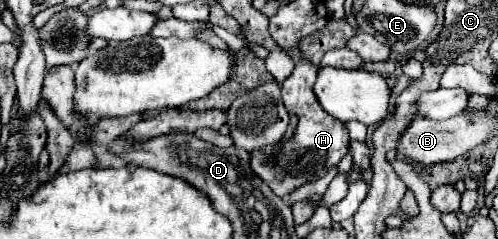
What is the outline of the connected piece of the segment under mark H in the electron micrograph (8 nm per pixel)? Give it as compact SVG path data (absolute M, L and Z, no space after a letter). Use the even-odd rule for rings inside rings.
M301 59L295 63L293 73L281 83L281 97L283 103L287 107L287 111L297 113L299 115L299 125L295 135L285 143L285 145L273 145L269 149L261 149L261 151L253 151L251 153L251 167L253 171L271 187L271 191L279 197L293 193L297 187L301 187L307 181L315 181L321 179L329 167L337 165L341 161L341 157L349 151L349 131L345 127L345 123L337 121L335 117L331 117L329 113L325 113L313 93L313 85L317 79L317 67L307 61ZM271 155L275 155L275 163L269 159Z

